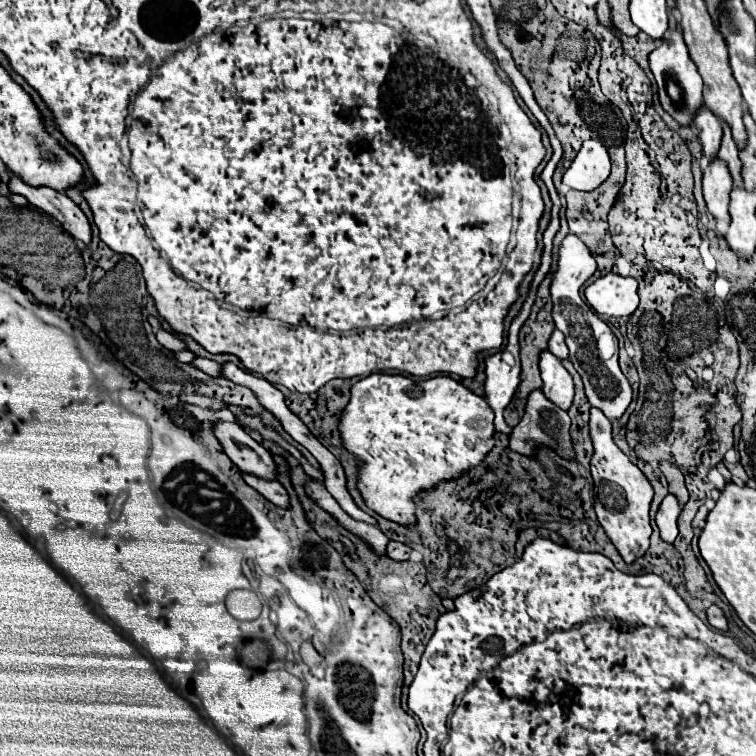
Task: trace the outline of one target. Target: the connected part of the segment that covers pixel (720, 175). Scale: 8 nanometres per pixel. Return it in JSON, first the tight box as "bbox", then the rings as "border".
{"bbox":[703,158,733,224],"border":[[[713,158],[703,170],[703,196],[709,212],[717,218],[717,222],[729,224],[729,192],[733,188],[733,180],[729,168],[723,160]]]}

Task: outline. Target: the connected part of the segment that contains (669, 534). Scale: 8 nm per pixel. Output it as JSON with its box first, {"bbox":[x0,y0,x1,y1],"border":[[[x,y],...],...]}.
{"bbox":[657,494,681,542],"border":[[[667,494],[657,512],[657,526],[661,530],[661,538],[665,542],[675,542],[677,538],[677,518],[681,514],[681,506],[673,494]]]}

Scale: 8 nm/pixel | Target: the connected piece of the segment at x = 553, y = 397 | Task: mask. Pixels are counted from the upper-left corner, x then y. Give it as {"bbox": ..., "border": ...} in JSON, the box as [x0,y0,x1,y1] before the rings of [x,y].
{"bbox":[539,352,573,410],"border":[[[543,352],[539,360],[543,394],[561,410],[569,410],[573,402],[573,378],[551,352]]]}

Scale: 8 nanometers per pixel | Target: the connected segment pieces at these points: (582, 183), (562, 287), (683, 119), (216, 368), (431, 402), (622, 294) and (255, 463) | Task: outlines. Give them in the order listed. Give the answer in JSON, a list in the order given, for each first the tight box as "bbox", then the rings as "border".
[{"bbox":[563,142,611,192],"border":[[[583,142],[579,154],[563,176],[563,184],[573,190],[591,192],[601,186],[611,172],[611,160],[601,142]]]},{"bbox":[551,234,633,420],"border":[[[567,234],[559,248],[559,270],[553,274],[551,298],[555,326],[565,334],[571,362],[585,384],[587,400],[593,408],[599,408],[609,420],[617,420],[631,404],[633,390],[619,370],[617,362],[617,338],[611,328],[581,300],[581,286],[595,274],[595,258],[589,248],[573,234]]]},{"bbox":[649,24,703,126],"border":[[[677,24],[677,28],[673,32],[669,32],[665,36],[665,40],[659,42],[659,46],[651,52],[649,56],[649,64],[651,64],[651,72],[657,80],[657,88],[659,88],[659,100],[661,106],[667,114],[671,114],[681,126],[689,126],[691,120],[695,118],[695,112],[701,108],[703,104],[703,80],[697,72],[695,62],[689,58],[683,34],[681,34],[681,26]]]},{"bbox":[191,358,223,378],"border":[[[203,358],[203,360],[193,360],[193,362],[191,362],[191,366],[195,366],[195,368],[203,370],[203,372],[205,372],[205,374],[209,374],[209,376],[223,378],[223,376],[221,376],[221,364],[217,364],[217,362],[213,362],[213,360],[207,360],[207,358]]]},{"bbox":[339,372,495,526],"border":[[[375,372],[351,386],[351,398],[343,408],[339,434],[343,448],[361,462],[357,490],[365,504],[385,520],[397,522],[401,526],[415,526],[417,506],[413,502],[419,492],[433,490],[439,482],[451,482],[465,476],[465,472],[479,466],[485,454],[493,450],[493,418],[495,412],[481,396],[473,394],[469,388],[449,376],[413,380],[403,374]]]},{"bbox":[585,272,639,316],"border":[[[609,272],[585,288],[585,298],[599,316],[631,316],[639,306],[637,280]]]},{"bbox":[213,422,275,480],"border":[[[215,422],[213,434],[223,446],[223,452],[241,472],[261,476],[265,480],[275,480],[273,456],[261,444],[257,444],[239,424]]]}]

